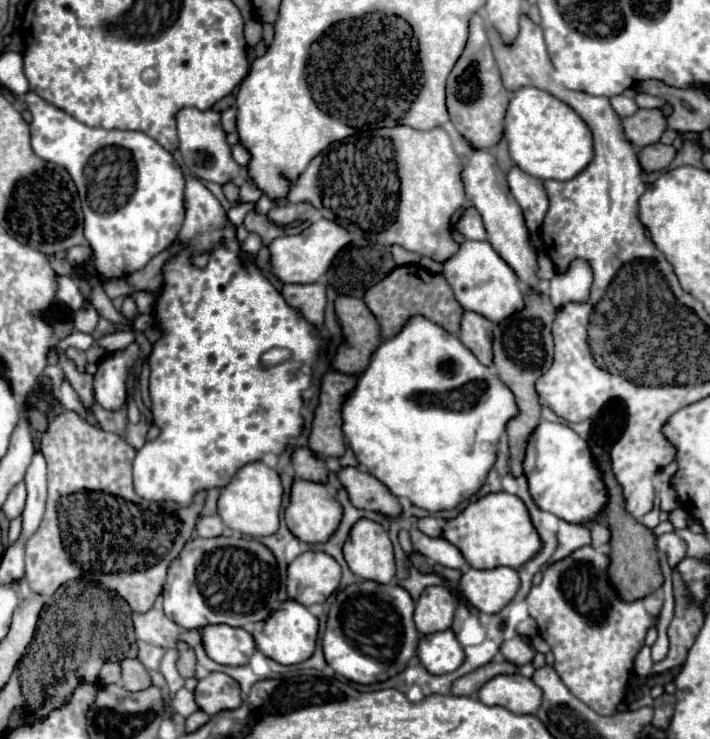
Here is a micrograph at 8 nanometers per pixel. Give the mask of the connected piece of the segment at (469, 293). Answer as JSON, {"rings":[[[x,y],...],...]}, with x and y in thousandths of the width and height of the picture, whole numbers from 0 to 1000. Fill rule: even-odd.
{"rings":[[[656,325],[648,330],[648,341],[625,357],[625,376],[637,387],[639,401],[654,419],[673,422],[693,436],[707,436],[738,417],[738,398],[730,387],[727,371],[715,363],[715,357],[710,357],[687,327]]]}

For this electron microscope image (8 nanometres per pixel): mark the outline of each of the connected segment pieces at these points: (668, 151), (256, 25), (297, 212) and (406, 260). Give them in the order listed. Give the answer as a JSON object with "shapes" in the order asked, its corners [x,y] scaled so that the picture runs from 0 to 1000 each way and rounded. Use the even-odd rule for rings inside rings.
{"shapes":[[[[932,192],[907,198],[901,203],[901,222],[907,227],[907,233],[921,233],[921,230],[935,230],[952,211],[952,200],[949,198],[938,198]]],[[[349,27],[344,35],[344,51],[349,57],[349,62],[361,62],[369,54],[369,32],[363,27]]],[[[423,273],[423,276],[397,276],[389,279],[377,287],[377,295],[383,300],[397,300],[397,303],[408,303],[408,300],[420,300],[428,295],[428,284],[445,284],[439,276],[434,273]]],[[[552,333],[552,346],[555,346],[555,355],[561,360],[569,360],[569,357],[589,357],[592,355],[592,346],[586,341],[575,341],[569,338],[566,333]]]]}

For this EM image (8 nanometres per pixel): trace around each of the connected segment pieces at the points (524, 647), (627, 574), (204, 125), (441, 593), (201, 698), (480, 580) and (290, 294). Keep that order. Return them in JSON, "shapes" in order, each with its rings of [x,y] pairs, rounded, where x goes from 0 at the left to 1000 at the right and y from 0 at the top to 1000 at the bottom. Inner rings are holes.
{"shapes":[[[[724,861],[721,866],[713,866],[713,869],[707,871],[704,885],[707,885],[713,893],[718,893],[718,896],[735,901],[735,899],[746,899],[746,896],[752,893],[755,880],[744,871],[741,863]]],[[[856,663],[859,677],[865,679],[876,679],[876,687],[854,687],[848,693],[848,704],[856,706],[859,717],[862,717],[862,731],[859,731],[859,785],[868,793],[868,798],[873,801],[873,809],[882,815],[893,815],[901,812],[913,804],[918,804],[921,798],[927,798],[935,788],[935,777],[930,771],[930,758],[927,758],[927,742],[924,742],[924,725],[921,717],[910,714],[907,709],[901,709],[896,701],[890,701],[890,696],[879,687],[879,677],[876,677],[876,663]],[[910,782],[913,782],[913,796],[910,796]]],[[[256,146],[248,154],[251,165],[251,187],[254,187],[254,206],[256,217],[265,225],[268,233],[273,233],[273,241],[279,244],[296,244],[307,249],[318,249],[327,244],[335,244],[341,238],[341,227],[327,214],[327,200],[318,192],[318,179],[310,171],[310,152],[304,149],[279,149],[279,146]]],[[[603,793],[586,815],[583,842],[592,858],[611,858],[637,847],[639,809],[628,793]]],[[[299,909],[287,920],[279,920],[273,939],[276,939],[276,953],[293,969],[301,969],[313,961],[330,961],[341,950],[338,926],[313,909]]],[[[659,769],[645,790],[648,801],[685,831],[701,831],[730,801],[732,779],[724,769],[670,771]]],[[[454,382],[439,384],[400,384],[397,390],[400,403],[408,414],[425,419],[434,436],[451,441],[456,433],[459,417],[459,387]]]]}

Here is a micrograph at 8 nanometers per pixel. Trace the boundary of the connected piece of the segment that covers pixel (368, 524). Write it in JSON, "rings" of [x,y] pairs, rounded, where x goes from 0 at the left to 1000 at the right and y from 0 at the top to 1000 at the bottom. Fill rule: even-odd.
{"rings":[[[518,701],[499,709],[485,736],[485,755],[493,771],[513,785],[546,790],[558,777],[555,744],[546,720]]]}

